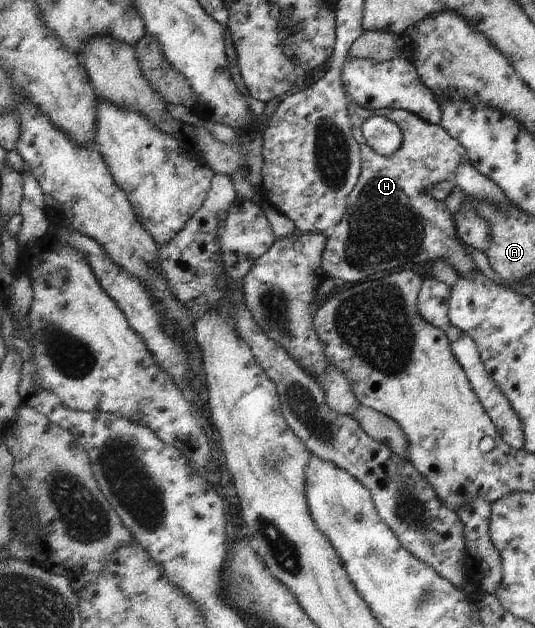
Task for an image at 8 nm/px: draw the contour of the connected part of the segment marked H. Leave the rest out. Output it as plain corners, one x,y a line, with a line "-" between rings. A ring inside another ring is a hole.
349,99
346,108
349,119
353,123
355,141
360,147
362,166
357,185
347,197
346,215
337,226
331,227
326,232
327,242
323,255
323,271
326,271
329,278
339,278
342,282
357,284
377,271
389,271
395,267
403,267
405,263
432,263
433,265
437,259
445,259
455,271
459,271
461,275
471,273
472,278
469,279
473,279
473,275
477,271
473,252
471,253
467,247
465,251
457,243
456,229
447,205
429,195
429,189
435,183
455,181
455,173
457,173
459,165
468,161
467,151
440,124
433,124
431,121
421,119
411,110
402,110
401,108
368,110
355,105
-
375,115
383,115
383,117
391,119
402,131
402,144
393,155
383,157
383,155
375,153
363,137
361,125

